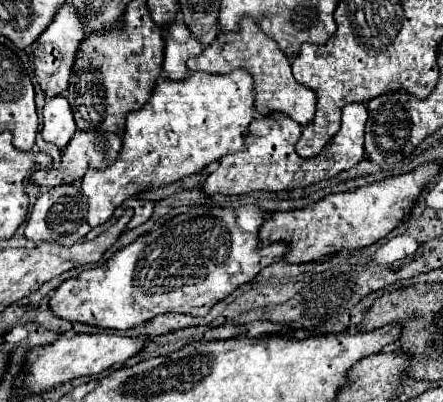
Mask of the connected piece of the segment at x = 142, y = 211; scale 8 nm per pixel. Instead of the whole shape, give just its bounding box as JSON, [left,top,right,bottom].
[127,197,155,229]

